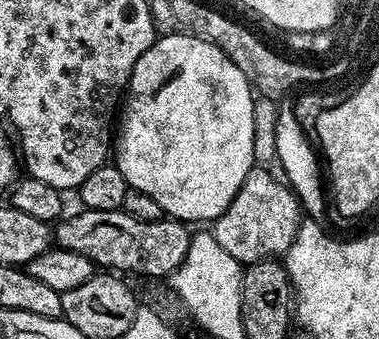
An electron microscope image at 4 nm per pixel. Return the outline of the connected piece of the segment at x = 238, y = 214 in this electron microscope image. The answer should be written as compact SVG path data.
M255 166L241 182L241 190L237 190L225 214L213 221L213 231L217 243L246 266L286 254L300 223L300 200L292 189L274 180L266 167Z

